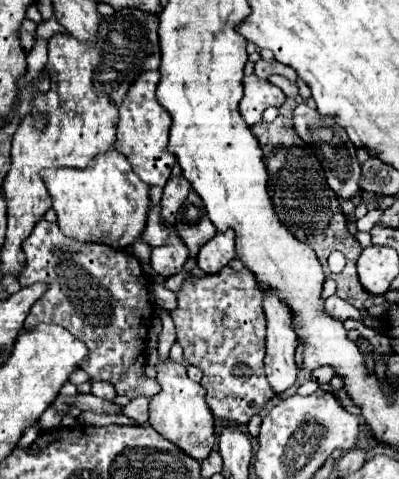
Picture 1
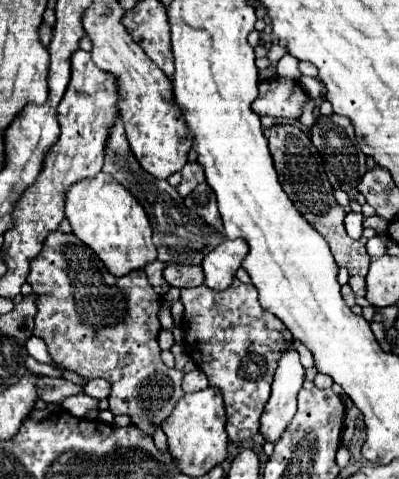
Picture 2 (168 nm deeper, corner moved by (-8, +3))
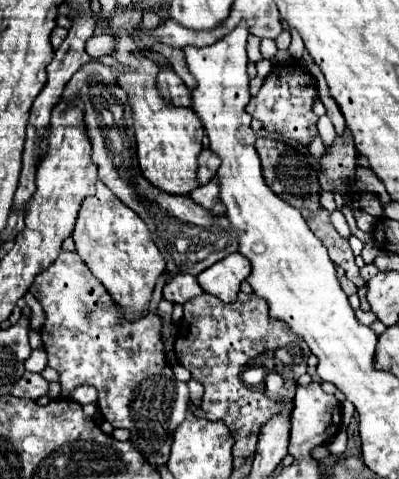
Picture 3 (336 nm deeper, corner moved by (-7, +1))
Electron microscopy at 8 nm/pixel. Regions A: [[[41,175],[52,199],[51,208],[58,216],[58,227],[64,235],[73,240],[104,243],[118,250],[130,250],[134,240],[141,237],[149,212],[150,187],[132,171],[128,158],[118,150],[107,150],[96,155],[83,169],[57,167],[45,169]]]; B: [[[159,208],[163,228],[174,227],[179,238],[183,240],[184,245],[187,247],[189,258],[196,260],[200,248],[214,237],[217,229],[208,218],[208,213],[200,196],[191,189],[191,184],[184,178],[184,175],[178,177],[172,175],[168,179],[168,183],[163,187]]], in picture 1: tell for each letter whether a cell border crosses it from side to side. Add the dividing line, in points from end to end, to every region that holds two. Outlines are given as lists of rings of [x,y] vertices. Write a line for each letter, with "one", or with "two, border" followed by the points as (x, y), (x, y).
A: one
B: two, border (191, 189), (175, 213), (174, 226)

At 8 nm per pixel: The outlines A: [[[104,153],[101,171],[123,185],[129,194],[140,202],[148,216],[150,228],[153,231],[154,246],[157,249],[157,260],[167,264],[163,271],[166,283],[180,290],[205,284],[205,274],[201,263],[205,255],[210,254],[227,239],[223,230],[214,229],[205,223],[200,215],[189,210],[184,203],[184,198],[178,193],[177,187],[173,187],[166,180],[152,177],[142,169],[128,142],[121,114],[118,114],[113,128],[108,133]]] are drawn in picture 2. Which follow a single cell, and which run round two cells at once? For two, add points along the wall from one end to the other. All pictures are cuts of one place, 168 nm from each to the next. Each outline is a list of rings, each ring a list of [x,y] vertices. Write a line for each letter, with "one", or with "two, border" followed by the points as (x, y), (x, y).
A: two, border (167, 264), (183, 263), (200, 266)

